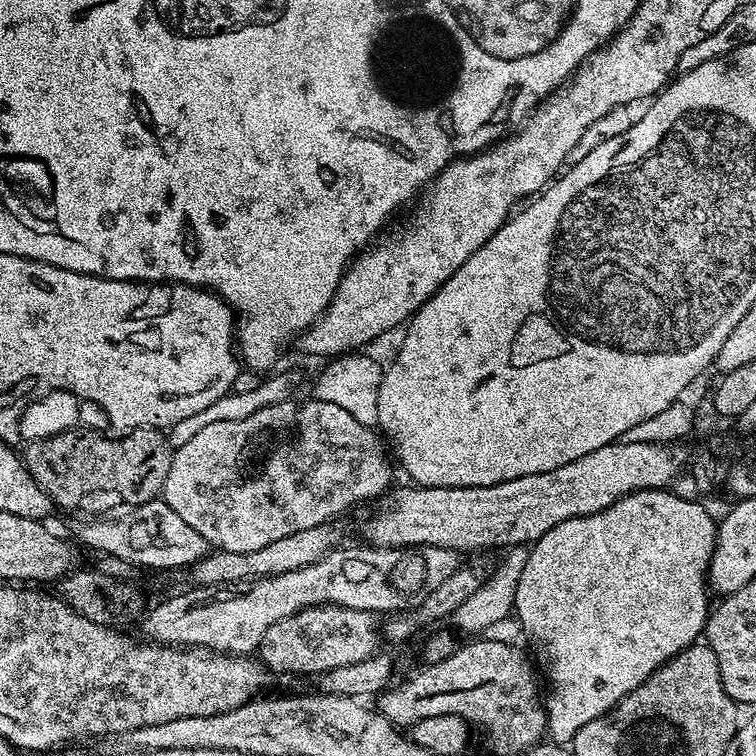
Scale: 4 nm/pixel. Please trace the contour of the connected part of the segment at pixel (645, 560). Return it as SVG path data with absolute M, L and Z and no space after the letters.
M600 512L593 516L579 516L570 518L566 522L558 522L554 530L542 534L542 538L531 545L531 552L526 561L525 569L518 580L514 615L520 621L520 626L525 637L536 643L536 656L539 671L548 679L546 684L546 711L548 714L547 735L555 743L567 745L575 732L582 726L596 720L600 716L612 711L614 705L626 694L630 694L644 684L646 678L651 676L656 669L662 667L667 660L674 658L682 649L689 648L691 644L701 639L704 624L708 620L710 603L710 589L706 583L708 563L712 561L712 551L716 549L716 540L660 540L660 536L652 536L652 532L628 532L628 536L608 536L608 540L600 540L600 532L596 532L596 524L604 524L600 520Z

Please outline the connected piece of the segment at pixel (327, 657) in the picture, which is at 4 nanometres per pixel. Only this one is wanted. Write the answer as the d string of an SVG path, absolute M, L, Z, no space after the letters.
M315 604L313 608L282 618L282 622L274 622L274 626L262 634L258 656L268 670L319 674L370 658L378 648L376 636L378 640L378 620L373 613L346 606Z

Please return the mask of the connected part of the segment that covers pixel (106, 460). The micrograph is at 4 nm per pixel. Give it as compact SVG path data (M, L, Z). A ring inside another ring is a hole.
M77 426L44 440L33 440L22 452L28 473L42 490L46 490L57 509L81 508L84 512L100 512L119 504L145 504L163 493L174 450L161 429L133 428L127 434L117 435L120 436L117 440L82 429Z

